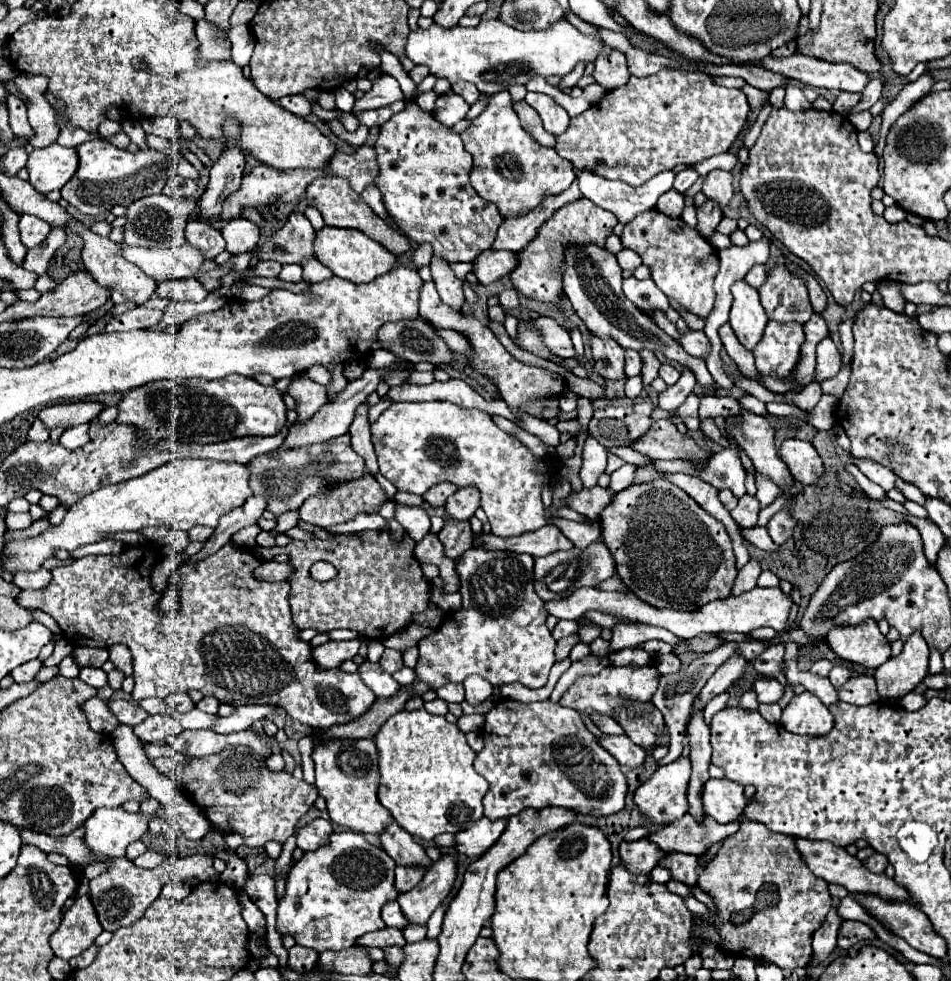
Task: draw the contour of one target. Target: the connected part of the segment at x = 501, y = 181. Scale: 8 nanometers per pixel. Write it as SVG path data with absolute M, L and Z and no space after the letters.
M508 91L490 97L488 107L472 119L472 125L462 133L462 141L466 151L474 157L474 167L470 173L472 187L482 199L496 203L502 217L518 217L528 213L546 195L562 193L576 179L570 161L562 161L556 149L538 145L520 127Z

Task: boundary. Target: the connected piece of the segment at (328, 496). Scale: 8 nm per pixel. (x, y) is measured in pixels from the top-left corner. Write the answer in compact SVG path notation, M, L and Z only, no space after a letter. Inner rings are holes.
M366 473L366 477L360 477L358 481L346 481L346 485L332 485L326 489L326 493L318 493L318 497L310 497L300 507L300 519L320 525L320 527L332 527L338 523L344 523L352 519L358 513L376 513L378 507L386 501L386 495L378 481Z

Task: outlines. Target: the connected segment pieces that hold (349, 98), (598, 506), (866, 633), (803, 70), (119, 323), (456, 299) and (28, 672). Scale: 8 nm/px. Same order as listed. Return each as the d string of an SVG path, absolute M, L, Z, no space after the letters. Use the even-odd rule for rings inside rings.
M340 87L334 91L334 95L336 95L336 107L338 109L352 111L352 107L354 107L354 95L352 93L348 93L344 87Z
M602 487L570 491L570 495L566 497L566 507L578 511L580 515L590 517L592 521L598 521L602 509L610 503L612 495L614 493L610 489L602 489Z
M864 621L864 625L838 625L830 629L826 643L840 659L858 663L866 669L878 669L892 657L890 643L880 633L876 621Z
M794 53L784 59L766 57L764 61L758 61L758 65L782 73L790 79L796 79L808 87L826 87L826 89L862 93L869 82L868 75L854 69L852 65L818 61L816 57L806 57L800 53Z
M134 307L128 309L126 313L114 315L108 325L106 331L114 333L114 331L134 331L134 329L148 329L148 327L156 327L162 321L164 313L162 311L152 311L146 307Z
M432 257L430 261L432 279L436 283L436 289L442 297L442 301L454 309L462 309L464 305L464 293L462 293L462 281L454 277L450 265L438 257Z
M34 659L34 661L26 661L26 665L20 665L10 675L14 677L16 683L26 683L26 681L32 681L40 669L42 669L42 661Z

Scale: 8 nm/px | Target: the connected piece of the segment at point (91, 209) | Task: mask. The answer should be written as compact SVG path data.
M92 139L92 141L86 141L86 143L78 145L76 151L78 151L80 165L78 165L74 177L68 181L68 185L62 187L60 193L62 193L62 197L64 197L72 207L76 207L80 213L98 215L98 213L110 211L114 205L130 205L130 203L134 203L134 201L140 199L140 197L162 193L166 181L176 175L176 163L174 163L172 159L168 159L164 153L156 151L156 149L140 149L138 153L130 153L130 151L126 151L126 149L114 147L114 145L112 145L110 141L106 141L106 139Z

